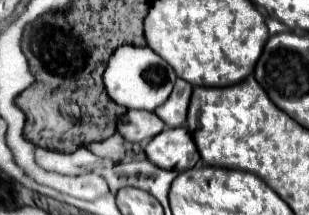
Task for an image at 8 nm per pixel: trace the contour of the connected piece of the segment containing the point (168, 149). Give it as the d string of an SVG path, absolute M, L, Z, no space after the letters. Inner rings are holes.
M186 127L160 131L160 135L148 141L144 153L150 163L162 169L176 169L176 171L190 169L200 159L194 139Z

